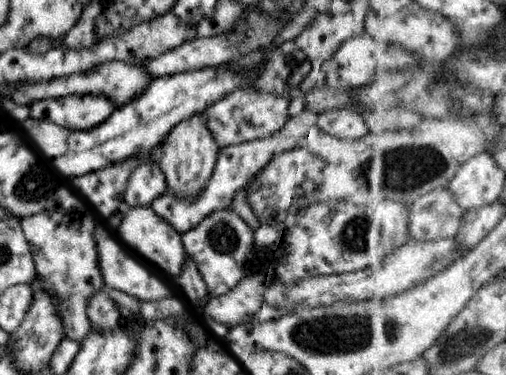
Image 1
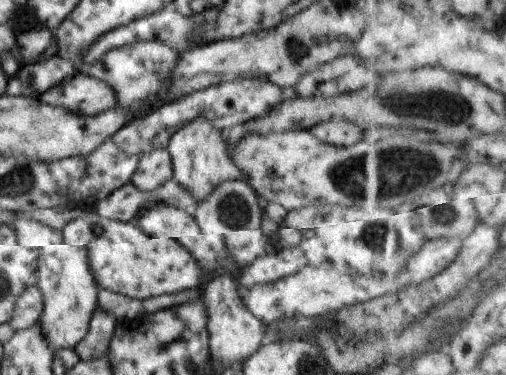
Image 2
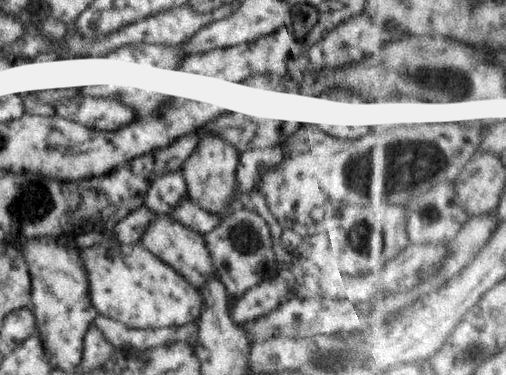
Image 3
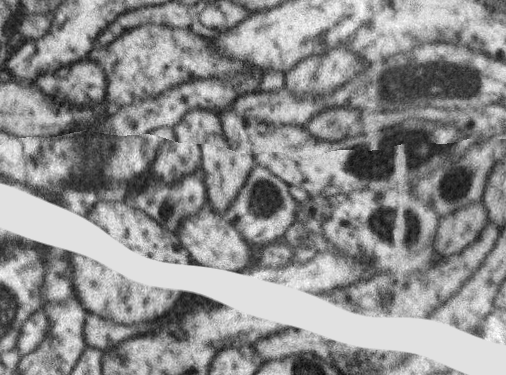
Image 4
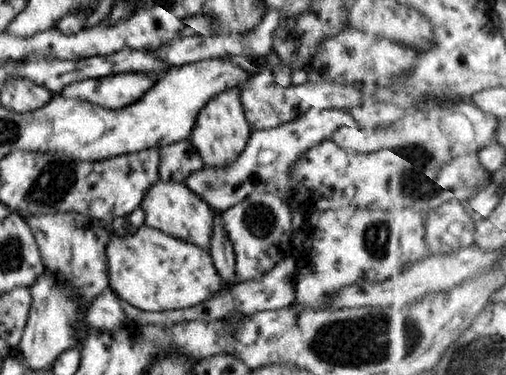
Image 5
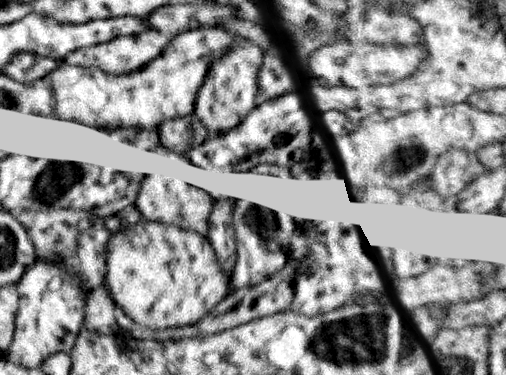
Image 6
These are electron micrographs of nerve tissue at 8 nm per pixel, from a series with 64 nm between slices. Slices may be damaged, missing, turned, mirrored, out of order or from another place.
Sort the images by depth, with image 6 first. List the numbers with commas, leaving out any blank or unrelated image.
6, 5, 1, 3, 2, 4

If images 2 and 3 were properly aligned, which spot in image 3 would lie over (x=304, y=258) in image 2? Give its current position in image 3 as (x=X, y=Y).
(x=298, y=286)

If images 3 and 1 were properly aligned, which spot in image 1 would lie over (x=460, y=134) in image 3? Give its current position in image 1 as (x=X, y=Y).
(x=460, y=138)

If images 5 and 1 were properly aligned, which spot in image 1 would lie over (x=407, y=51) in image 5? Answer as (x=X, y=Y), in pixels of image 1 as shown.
(x=418, y=52)

